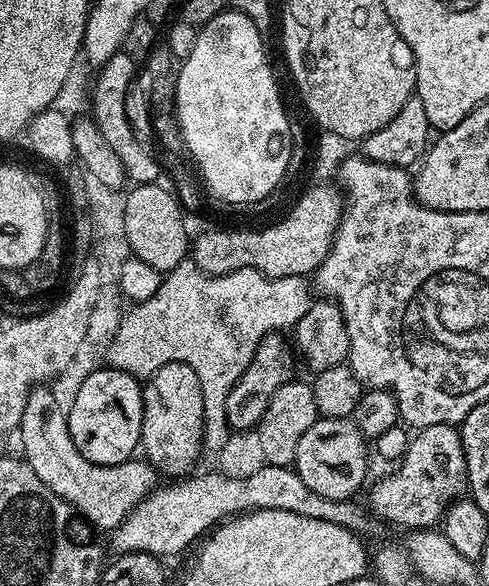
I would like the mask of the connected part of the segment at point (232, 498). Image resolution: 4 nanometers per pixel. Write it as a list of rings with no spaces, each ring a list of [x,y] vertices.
[[[266,465],[244,479],[221,475],[215,469],[210,471],[208,475],[192,474],[168,482],[171,483],[168,487],[156,486],[149,492],[110,536],[116,552],[144,551],[160,557],[179,555],[187,546],[190,548],[196,541],[202,540],[224,519],[256,509],[285,509],[289,513],[301,513],[301,517],[333,521],[333,525],[341,525],[356,533],[363,533],[371,523],[372,516],[364,504],[363,508],[355,503],[359,501],[354,498],[330,499],[313,493],[313,489],[309,489],[309,485],[305,485],[305,481],[301,481],[299,474],[291,467]]]

